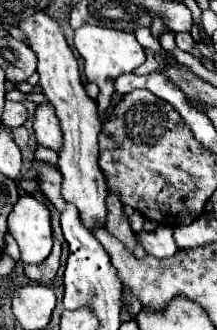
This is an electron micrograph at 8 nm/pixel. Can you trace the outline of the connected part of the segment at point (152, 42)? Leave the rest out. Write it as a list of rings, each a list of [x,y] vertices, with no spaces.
[[[137,28],[137,30],[135,30],[135,38],[139,40],[139,44],[141,44],[143,48],[151,48],[151,50],[155,50],[155,52],[161,52],[161,50],[163,50],[161,44],[159,44],[159,40],[155,40],[155,38],[151,36],[151,30],[149,30],[149,28]]]

